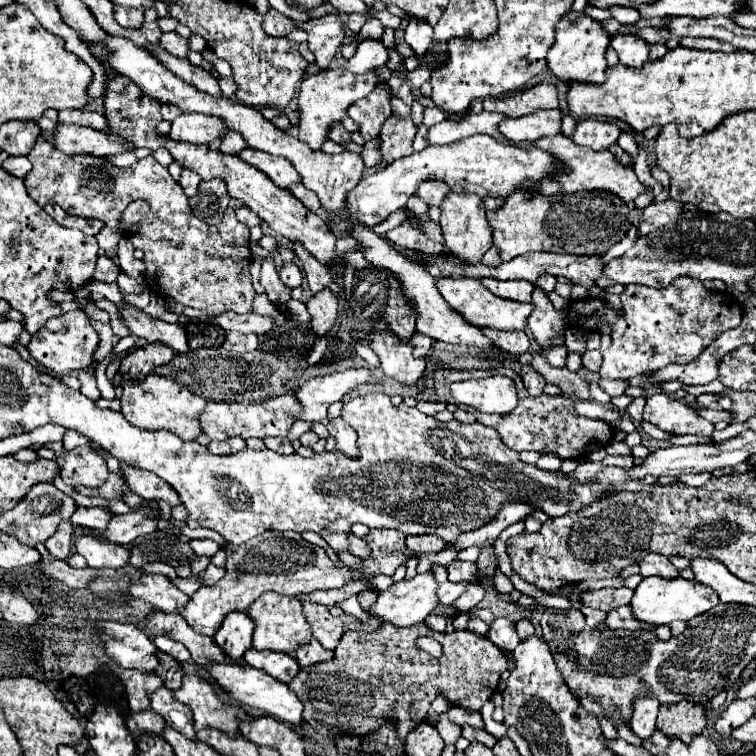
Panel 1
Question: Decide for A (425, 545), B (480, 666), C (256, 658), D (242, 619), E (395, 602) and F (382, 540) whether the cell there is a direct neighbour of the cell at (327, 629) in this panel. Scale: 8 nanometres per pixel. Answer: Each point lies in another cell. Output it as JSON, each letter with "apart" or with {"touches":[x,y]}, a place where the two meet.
{"A":"apart","B":{"touches":[338,641]},"C":"apart","D":"apart","E":"apart","F":"apart"}

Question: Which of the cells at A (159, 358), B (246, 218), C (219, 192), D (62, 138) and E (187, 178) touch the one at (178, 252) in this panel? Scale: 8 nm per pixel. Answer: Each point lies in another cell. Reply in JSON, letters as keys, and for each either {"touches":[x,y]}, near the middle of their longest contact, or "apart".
{"A":"apart","B":{"touches":[240,221]},"C":{"touches":[202,219]},"D":{"touches":[74,154]},"E":{"touches":[183,189]}}

